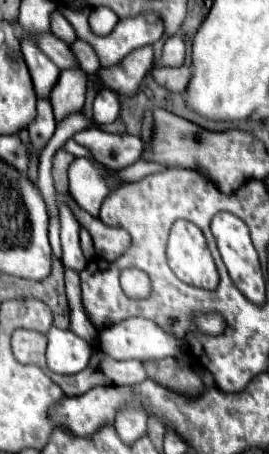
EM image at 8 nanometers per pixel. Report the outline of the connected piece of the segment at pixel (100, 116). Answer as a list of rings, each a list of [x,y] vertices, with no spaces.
[[[101,89],[93,101],[93,119],[99,125],[105,123],[113,123],[115,119],[119,119],[121,113],[121,99],[117,97],[117,93],[109,91],[109,89]]]

